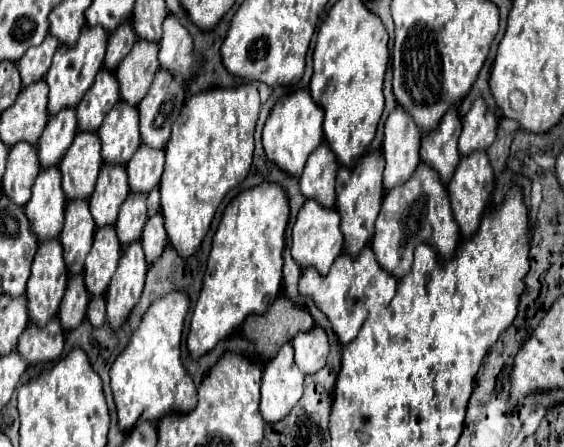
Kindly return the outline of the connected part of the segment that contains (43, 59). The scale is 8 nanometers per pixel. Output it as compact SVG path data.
M48 34L48 38L44 38L44 42L40 46L32 46L26 50L24 58L20 58L20 62L18 62L22 86L28 86L28 84L44 78L58 46L60 46L60 42L52 34Z

